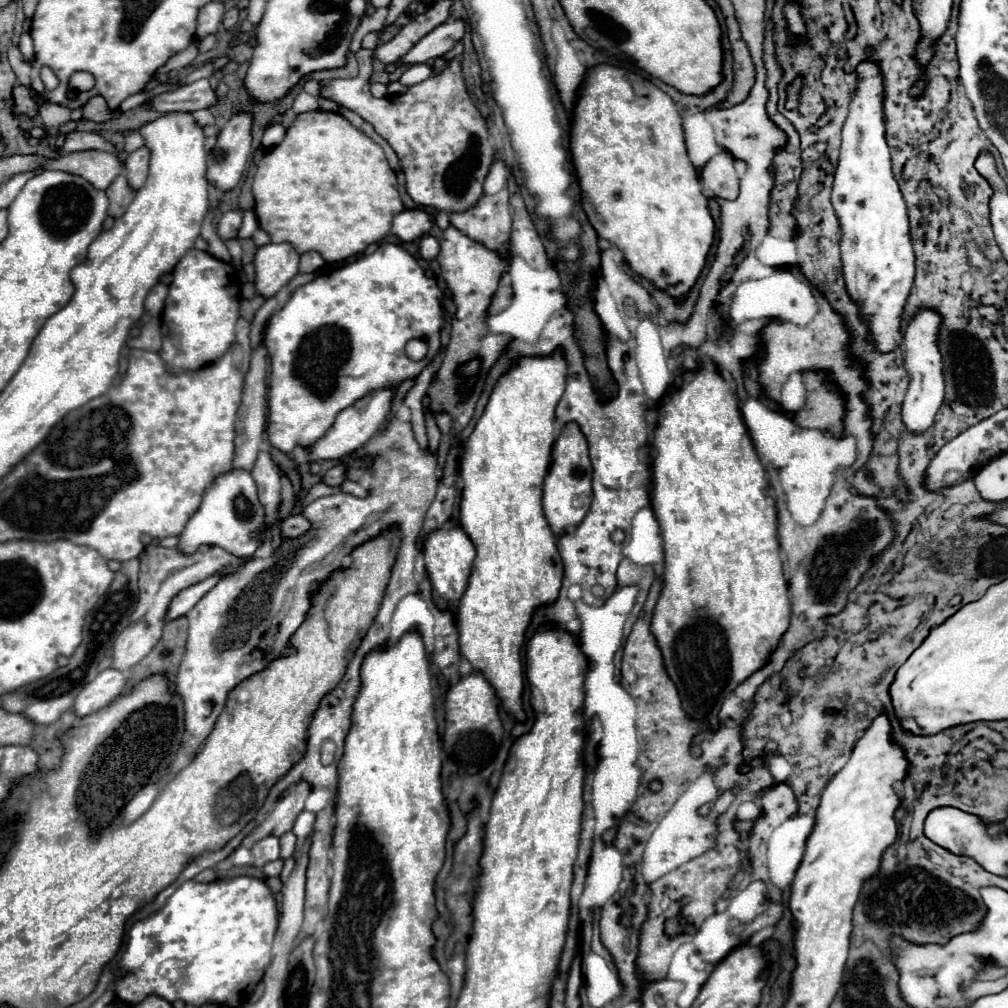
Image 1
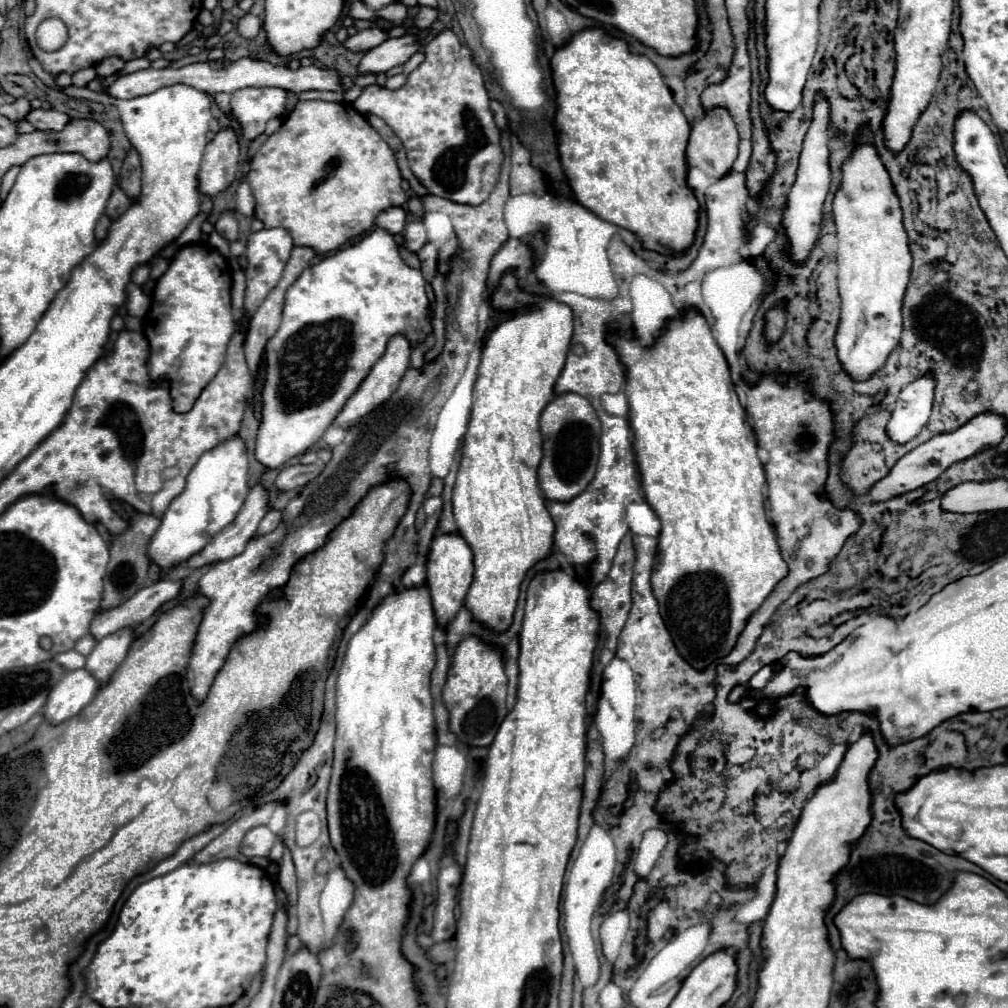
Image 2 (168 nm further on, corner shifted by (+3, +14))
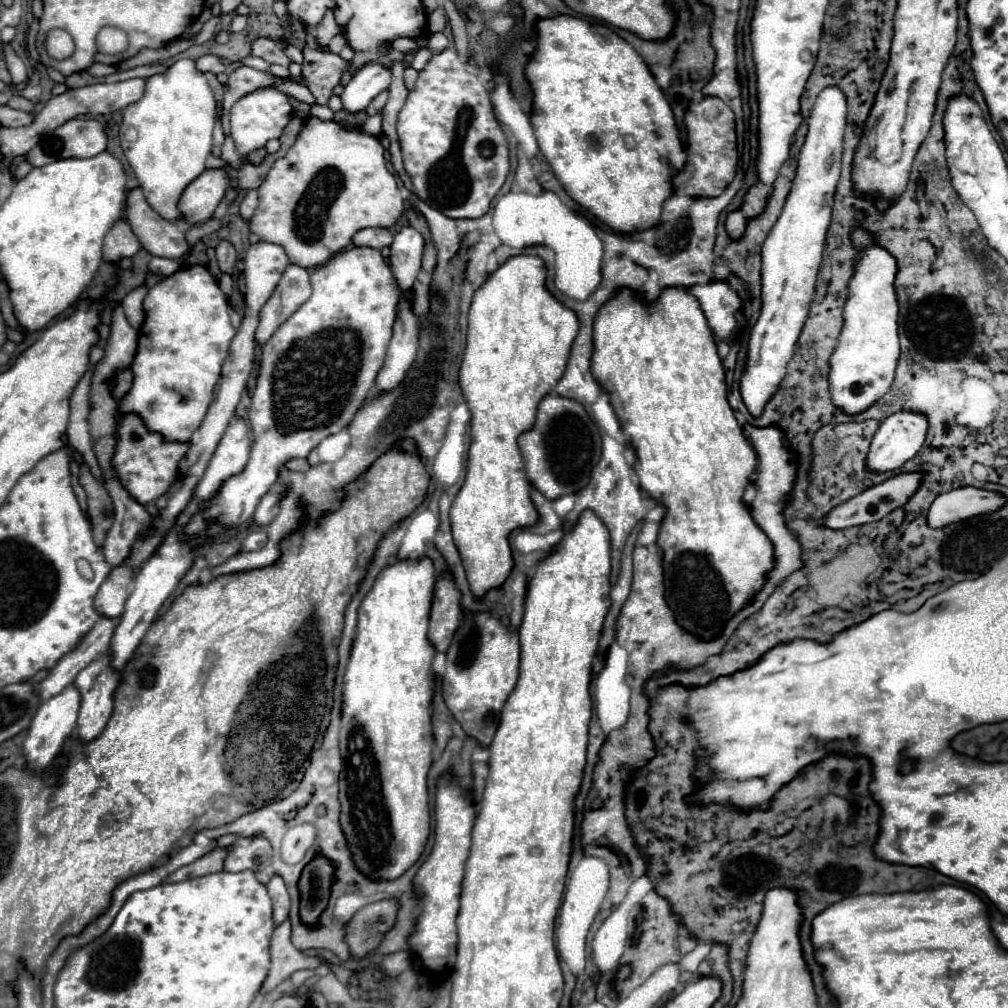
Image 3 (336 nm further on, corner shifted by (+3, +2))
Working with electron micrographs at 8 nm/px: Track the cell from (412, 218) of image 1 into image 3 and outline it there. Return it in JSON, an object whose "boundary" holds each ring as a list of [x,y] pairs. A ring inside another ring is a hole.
{"boundary":[[[363,228],[353,236],[353,246],[367,246],[367,248],[385,248],[393,242],[393,234],[387,228]]]}

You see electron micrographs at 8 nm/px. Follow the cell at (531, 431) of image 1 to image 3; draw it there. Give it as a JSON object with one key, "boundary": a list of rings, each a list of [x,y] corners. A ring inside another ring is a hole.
{"boundary":[[[513,256],[507,262],[503,262],[495,272],[491,272],[487,276],[487,280],[481,284],[481,288],[473,294],[473,304],[471,304],[471,310],[469,310],[467,346],[465,346],[463,362],[461,362],[461,368],[459,368],[459,386],[463,390],[465,400],[467,400],[467,406],[471,410],[471,446],[469,446],[469,460],[467,460],[467,476],[465,476],[465,482],[463,482],[463,486],[461,486],[461,490],[455,496],[453,506],[451,506],[451,526],[453,526],[453,538],[457,538],[457,548],[461,552],[463,562],[465,562],[465,572],[467,572],[467,578],[469,578],[469,586],[471,586],[473,594],[477,594],[477,596],[483,596],[487,590],[491,590],[495,586],[501,586],[505,582],[505,578],[509,576],[509,572],[513,568],[511,548],[509,548],[509,540],[507,540],[511,530],[521,528],[521,526],[531,526],[531,524],[537,522],[537,510],[535,510],[535,506],[531,502],[531,496],[529,496],[531,484],[529,484],[527,474],[525,474],[525,466],[523,466],[523,458],[521,458],[521,452],[519,452],[519,446],[517,446],[517,438],[525,430],[531,430],[531,426],[535,422],[535,412],[537,412],[537,406],[539,406],[541,398],[545,394],[549,394],[551,388],[563,376],[565,366],[567,366],[567,358],[569,358],[569,352],[571,352],[571,344],[573,344],[573,340],[575,340],[575,336],[579,332],[577,314],[573,310],[565,308],[547,290],[545,280],[547,280],[547,268],[545,268],[545,262],[539,256]]]}

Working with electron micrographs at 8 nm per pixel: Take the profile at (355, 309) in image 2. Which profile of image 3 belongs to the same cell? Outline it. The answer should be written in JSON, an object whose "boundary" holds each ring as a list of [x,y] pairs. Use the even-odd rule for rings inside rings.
{"boundary":[[[375,248],[343,250],[323,266],[311,270],[311,286],[311,298],[279,326],[271,340],[263,344],[261,370],[249,410],[249,420],[253,428],[253,450],[247,466],[243,468],[243,472],[227,478],[217,490],[217,494],[205,500],[203,508],[195,510],[189,522],[179,530],[179,538],[183,542],[191,538],[203,540],[197,550],[203,550],[205,544],[217,542],[217,536],[207,534],[211,524],[217,524],[223,530],[245,524],[253,516],[257,502],[277,482],[277,470],[291,458],[307,458],[307,454],[323,438],[341,432],[353,420],[357,410],[363,406],[367,394],[375,386],[377,372],[383,366],[385,350],[391,340],[391,328],[395,322],[401,292],[397,290],[393,274],[389,274],[389,266],[385,264],[381,252]]]}

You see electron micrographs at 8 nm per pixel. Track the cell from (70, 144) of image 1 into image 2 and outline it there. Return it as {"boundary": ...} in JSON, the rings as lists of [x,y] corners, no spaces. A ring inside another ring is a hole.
{"boundary":[[[31,110],[29,118],[27,118],[37,130],[51,130],[51,132],[59,132],[69,124],[69,116],[57,110]]]}

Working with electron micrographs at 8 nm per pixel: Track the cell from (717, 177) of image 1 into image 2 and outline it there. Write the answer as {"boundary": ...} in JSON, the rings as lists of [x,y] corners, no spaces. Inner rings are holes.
{"boundary":[[[711,110],[711,112],[705,112],[703,120],[693,124],[691,128],[691,136],[687,144],[687,164],[701,168],[711,178],[723,178],[731,170],[737,158],[737,148],[739,148],[739,136],[733,120],[729,118],[729,112]]]}

